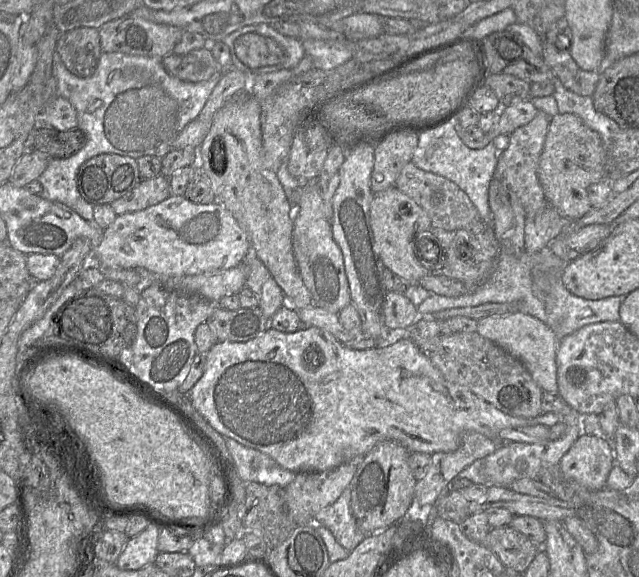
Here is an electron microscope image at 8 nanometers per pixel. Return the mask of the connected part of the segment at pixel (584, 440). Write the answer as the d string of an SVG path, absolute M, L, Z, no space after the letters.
M580 435L561 458L563 474L590 490L606 487L609 473L615 464L609 442L597 435Z

